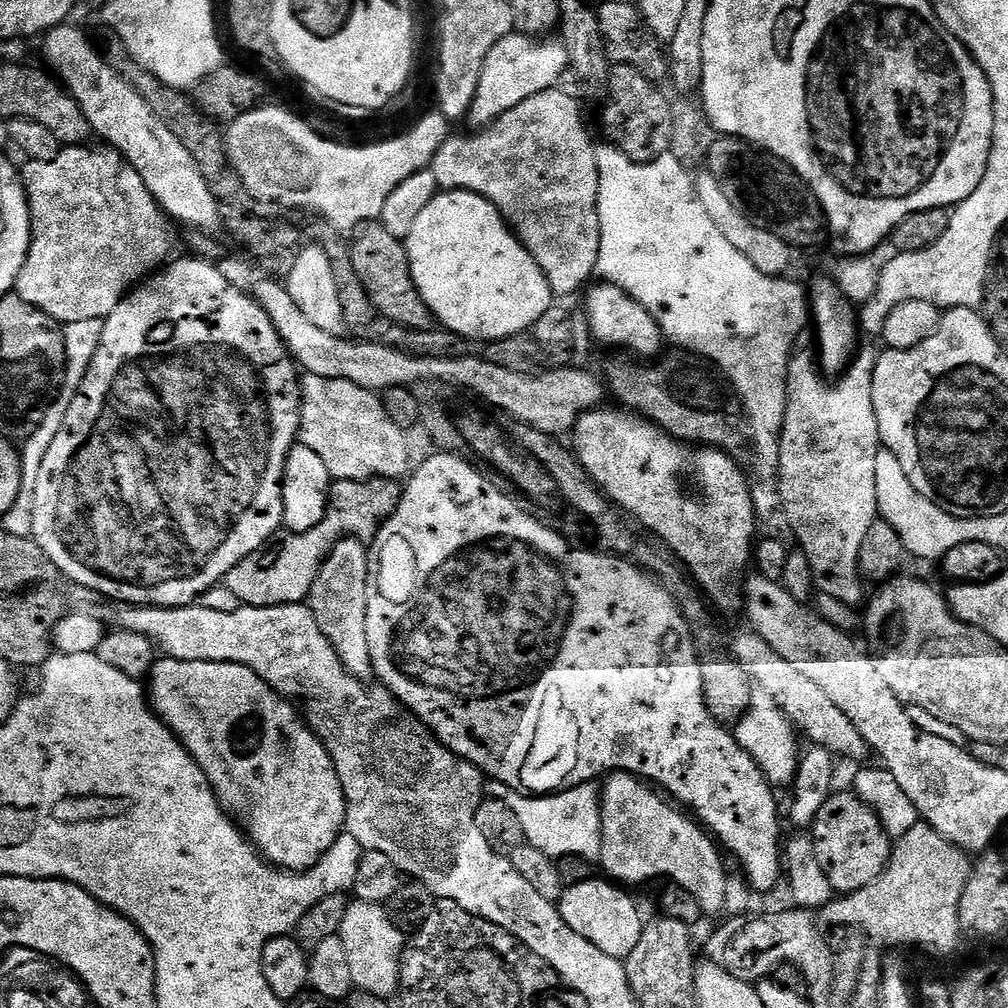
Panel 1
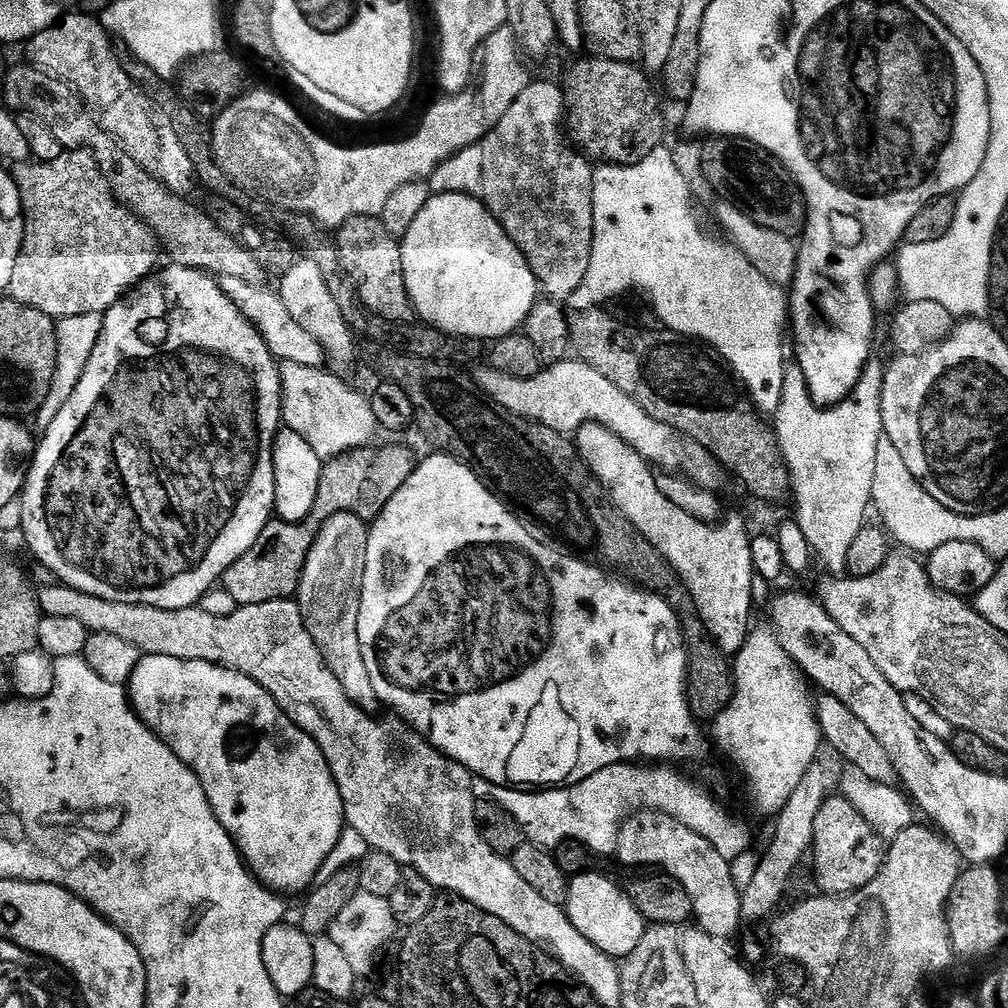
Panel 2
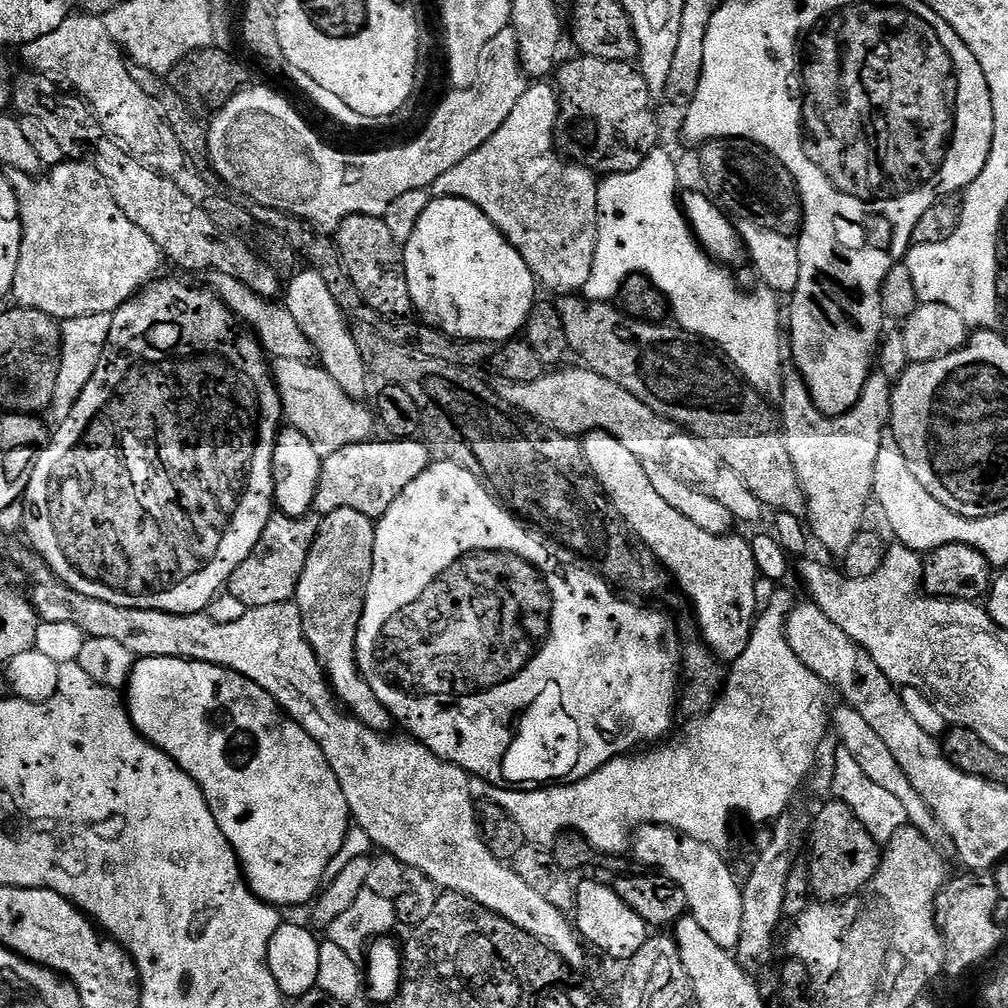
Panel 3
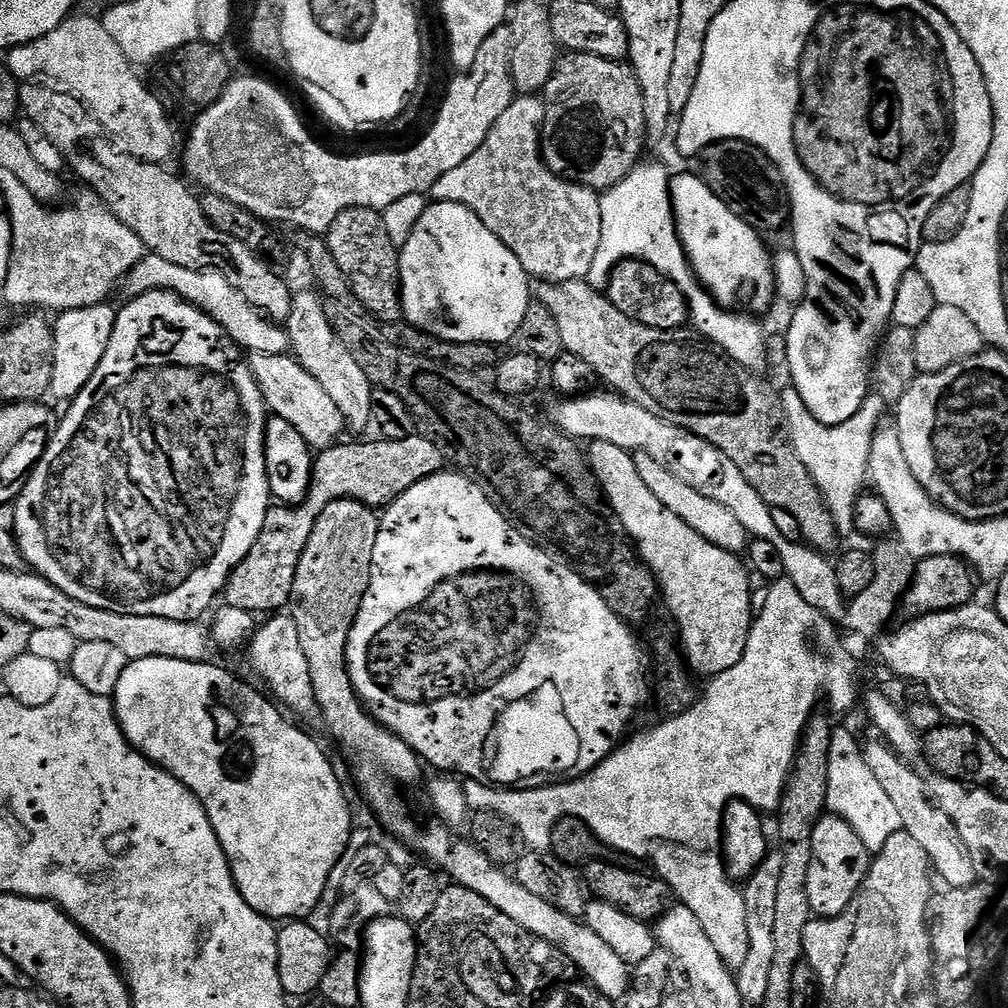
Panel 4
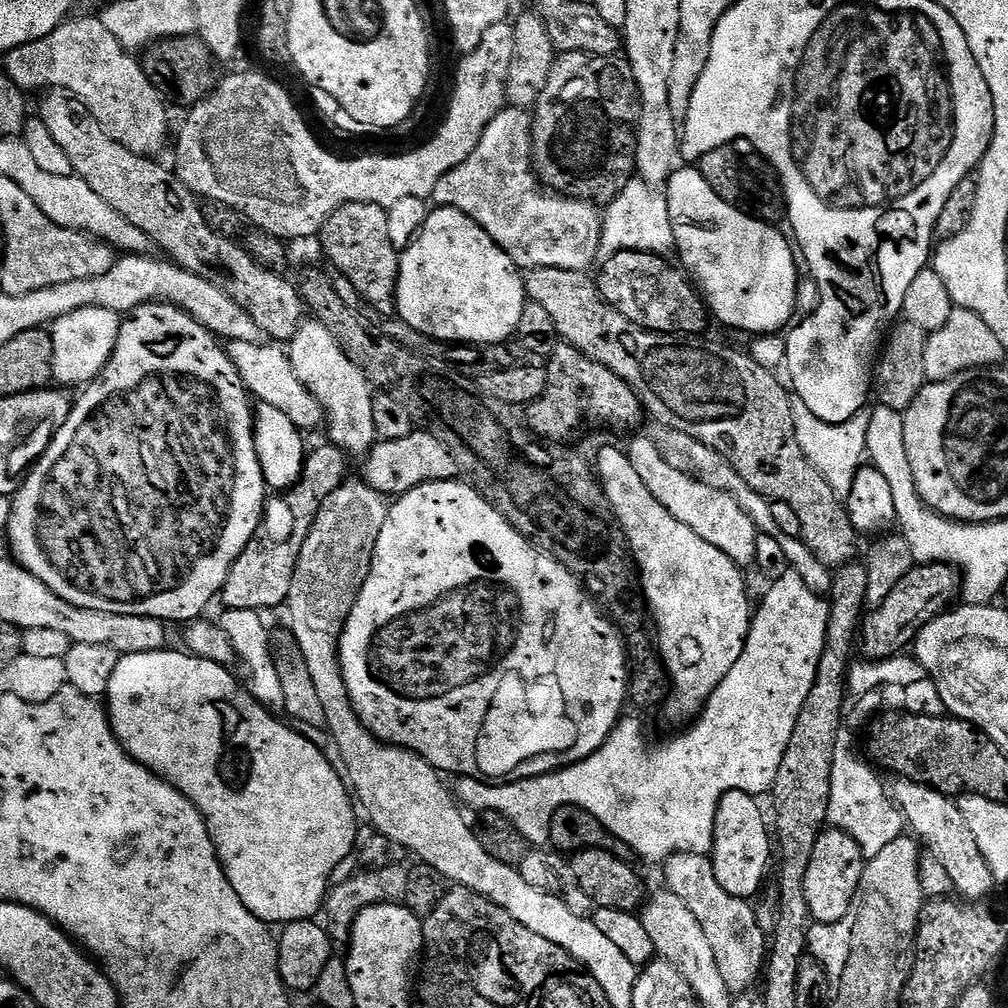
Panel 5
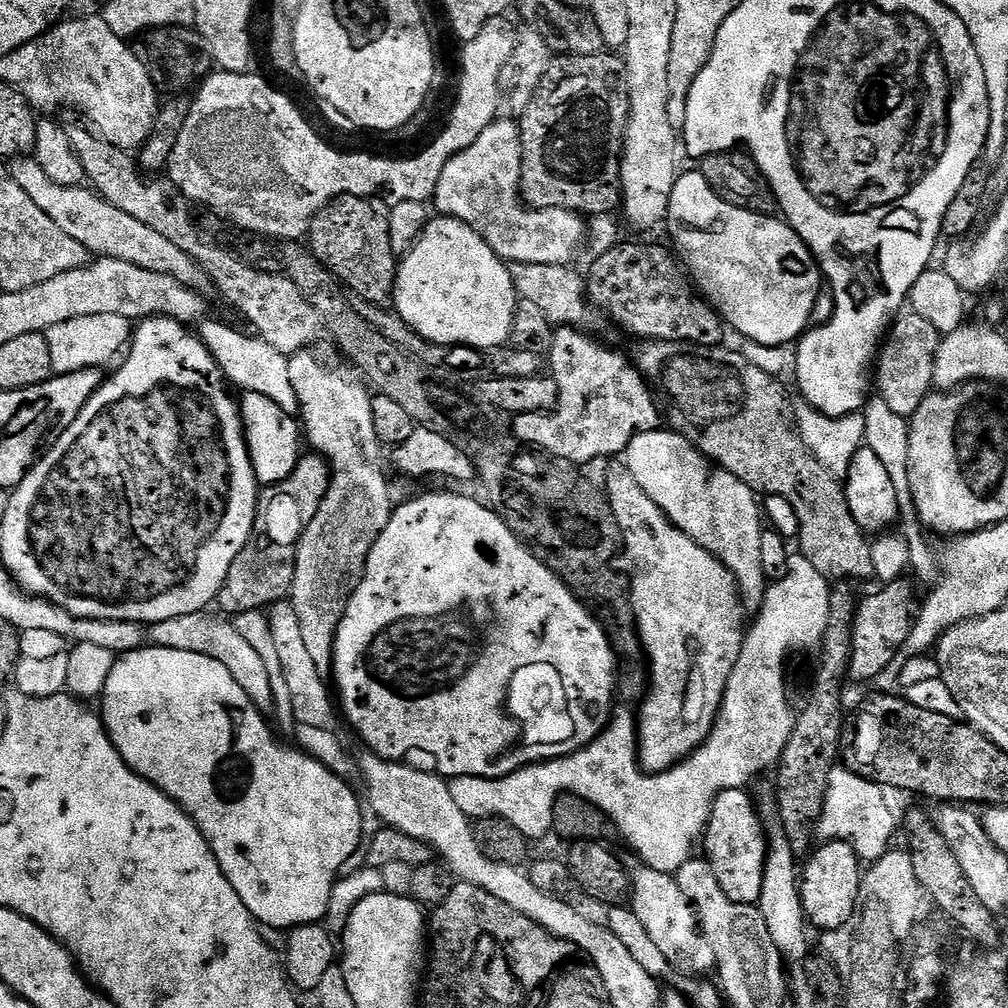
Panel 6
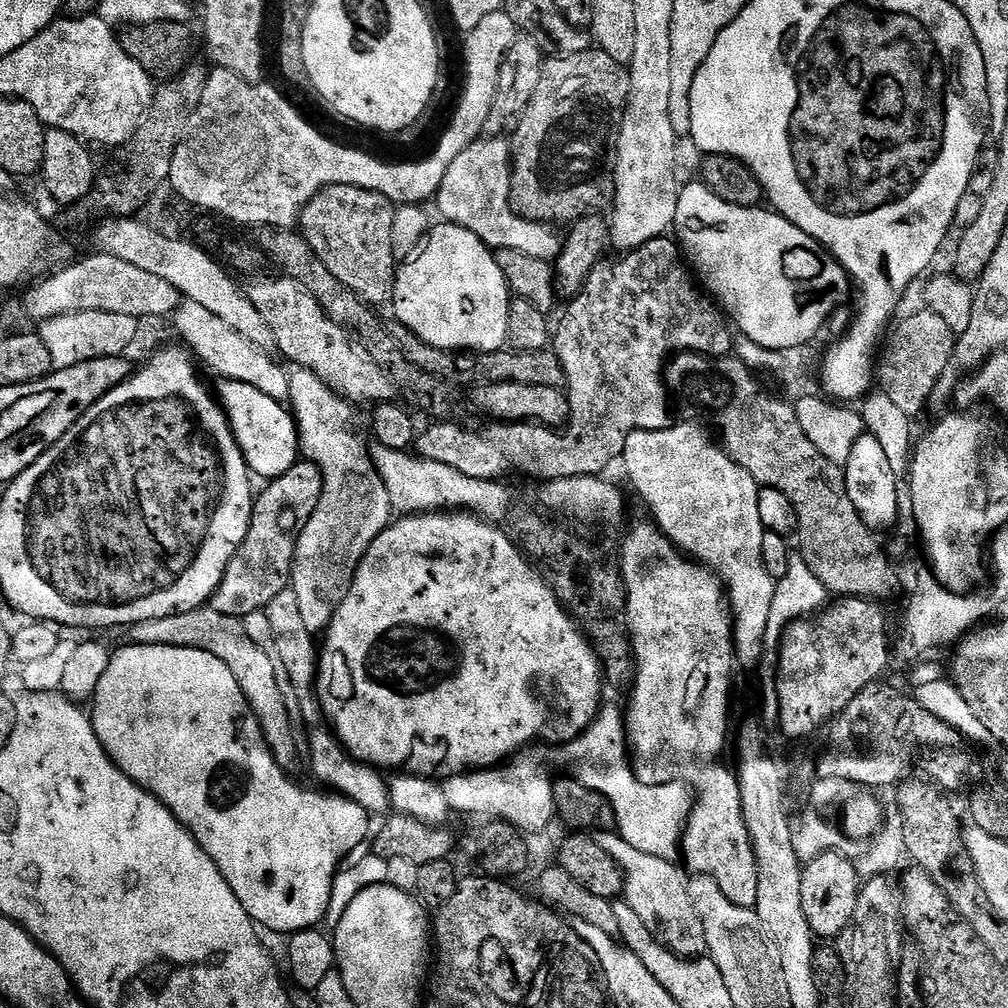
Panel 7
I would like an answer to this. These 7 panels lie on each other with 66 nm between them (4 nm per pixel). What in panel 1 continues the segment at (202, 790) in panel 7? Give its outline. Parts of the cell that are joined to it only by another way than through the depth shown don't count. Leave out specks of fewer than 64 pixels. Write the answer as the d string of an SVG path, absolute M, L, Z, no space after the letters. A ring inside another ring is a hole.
M157 662L152 666L151 680L150 704L156 715L184 743L212 783L221 808L247 833L264 859L290 872L306 872L314 867L345 831L348 804L324 741L302 726L304 720L297 705L270 694L266 681L240 664Z

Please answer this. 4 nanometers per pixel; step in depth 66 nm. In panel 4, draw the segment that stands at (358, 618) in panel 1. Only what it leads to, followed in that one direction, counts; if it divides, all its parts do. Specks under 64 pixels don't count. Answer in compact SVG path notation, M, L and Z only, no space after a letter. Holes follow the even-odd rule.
M354 499L330 502L330 506L322 510L318 522L314 522L310 542L306 542L306 550L294 574L290 615L298 626L306 666L310 666L318 716L324 719L329 734L340 743L351 779L356 779L365 802L394 835L412 840L425 856L423 859L435 865L445 877L453 876L459 887L474 890L474 894L498 906L506 918L514 918L514 922L530 930L530 934L562 949L602 995L613 1002L623 1001L630 983L630 966L618 958L618 954L614 954L614 950L610 950L610 946L606 946L587 924L558 910L551 900L530 894L526 886L519 884L509 873L507 876L504 873L507 871L486 858L475 844L456 844L451 827L435 822L429 826L428 832L419 832L415 822L407 816L408 808L400 797L400 784L412 784L419 778L422 761L409 744L372 717L348 673L348 639L358 618L362 598L370 586L374 542L378 542L379 529L380 516L367 504Z

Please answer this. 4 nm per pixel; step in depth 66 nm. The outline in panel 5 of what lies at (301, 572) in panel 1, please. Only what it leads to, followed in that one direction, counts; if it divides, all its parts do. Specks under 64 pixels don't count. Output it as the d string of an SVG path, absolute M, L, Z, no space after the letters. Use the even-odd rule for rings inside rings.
M413 430L406 438L377 443L363 464L363 479L385 498L399 498L420 484L455 480L458 476L450 450L442 442L438 442L434 434L423 430ZM324 442L321 448L316 448L313 452L311 449L305 455L300 481L294 487L267 497L258 530L242 554L238 554L232 563L230 574L220 591L219 599L224 600L225 609L263 613L264 608L287 605L290 582L294 582L294 570L298 566L300 551L310 534L314 518L322 502L326 502L326 498L330 498L330 494L334 494L334 490L338 490L338 486L349 475L348 463L349 457L342 449L331 442Z

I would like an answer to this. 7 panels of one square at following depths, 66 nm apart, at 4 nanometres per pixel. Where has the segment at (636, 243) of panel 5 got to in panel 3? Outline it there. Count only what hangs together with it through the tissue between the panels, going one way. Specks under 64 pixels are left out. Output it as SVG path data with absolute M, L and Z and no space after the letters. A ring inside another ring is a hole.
M663 150L651 152L642 166L629 172L604 176L598 184L598 238L594 250L594 266L582 289L589 302L612 302L621 295L624 284L633 276L644 276L664 295L670 316L685 332L700 337L723 352L733 368L759 392L765 400L776 402L784 394L784 356L780 353L782 312L777 293L760 286L757 292L744 293L736 280L701 247L685 216L681 197L676 197L676 164Z

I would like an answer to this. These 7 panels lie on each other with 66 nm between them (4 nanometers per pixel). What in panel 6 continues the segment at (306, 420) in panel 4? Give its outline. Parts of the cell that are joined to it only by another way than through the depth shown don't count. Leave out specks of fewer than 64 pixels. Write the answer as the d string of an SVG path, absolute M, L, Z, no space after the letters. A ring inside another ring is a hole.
M208 318L199 325L198 335L200 340L214 354L218 366L224 372L224 379L229 385L237 384L244 392L266 394L270 402L278 402L282 410L296 414L299 413L300 403L294 394L294 386L290 383L290 366L288 357L283 356L270 342L261 340L255 334L247 336L236 328L230 328L218 320Z

